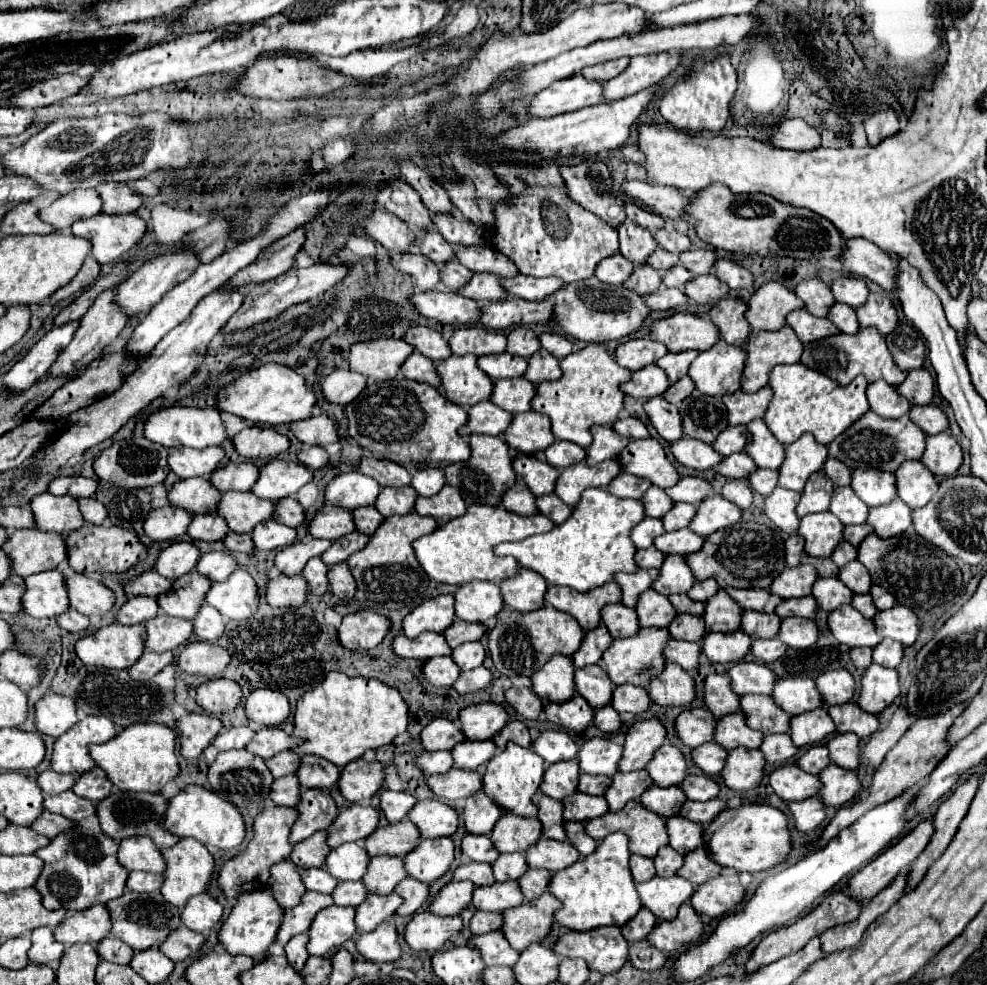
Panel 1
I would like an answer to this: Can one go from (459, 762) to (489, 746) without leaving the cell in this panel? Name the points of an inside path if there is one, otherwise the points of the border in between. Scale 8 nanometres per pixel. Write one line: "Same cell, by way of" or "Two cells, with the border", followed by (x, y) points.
Same cell, by way of (466, 760)

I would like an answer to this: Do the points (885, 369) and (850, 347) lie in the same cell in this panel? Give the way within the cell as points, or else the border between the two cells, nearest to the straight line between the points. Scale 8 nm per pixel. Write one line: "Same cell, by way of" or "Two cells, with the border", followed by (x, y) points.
Same cell, by way of (880, 351)

